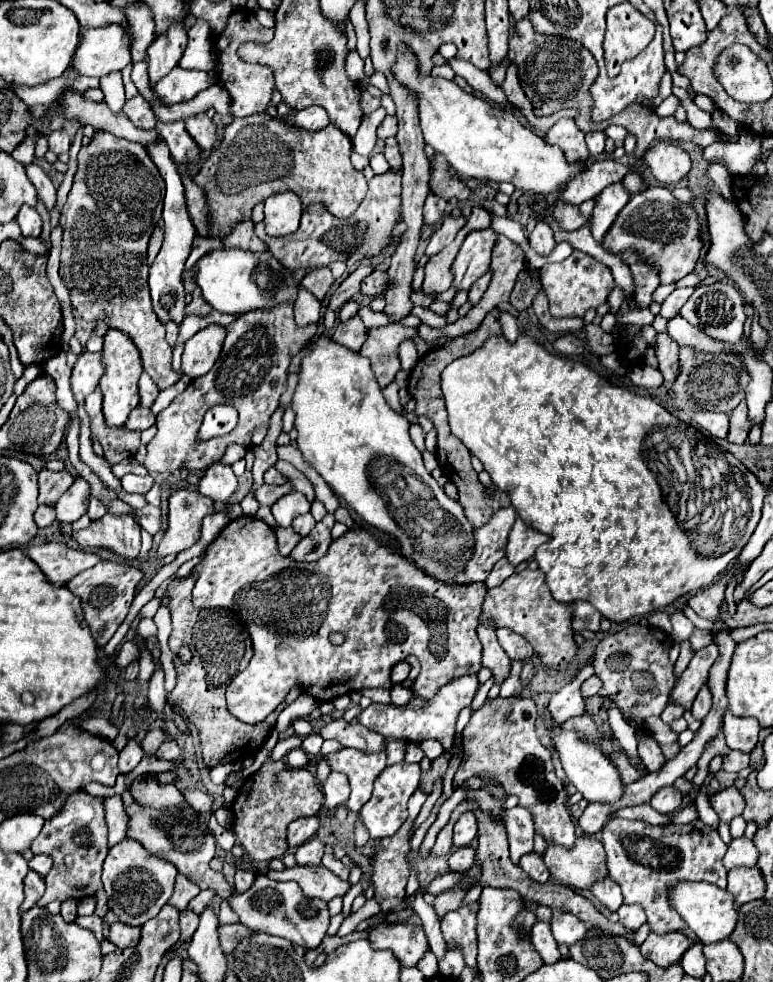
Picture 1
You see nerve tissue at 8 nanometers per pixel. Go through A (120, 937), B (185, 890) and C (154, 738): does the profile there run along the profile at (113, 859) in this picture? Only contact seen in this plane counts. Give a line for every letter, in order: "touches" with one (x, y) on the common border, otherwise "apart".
A: touches (129, 924)
B: touches (173, 886)
C: apart

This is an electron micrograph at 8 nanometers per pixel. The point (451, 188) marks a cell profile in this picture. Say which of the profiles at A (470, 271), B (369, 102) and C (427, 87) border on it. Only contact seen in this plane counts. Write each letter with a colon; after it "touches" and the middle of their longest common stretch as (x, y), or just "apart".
A: apart
B: apart
C: touches (443, 157)

